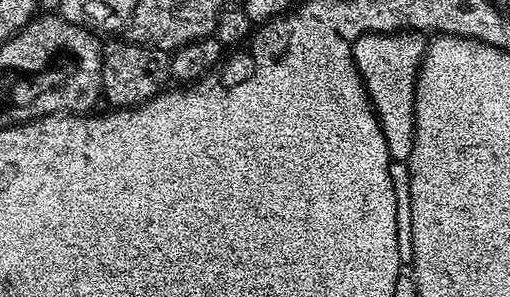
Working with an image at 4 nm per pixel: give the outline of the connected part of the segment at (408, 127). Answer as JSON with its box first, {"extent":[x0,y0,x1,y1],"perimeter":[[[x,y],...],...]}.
{"extent":[353,32,426,161],"perimeter":[[[367,32],[353,43],[353,60],[380,122],[390,159],[408,161],[414,145],[414,90],[426,46],[422,33]]]}

